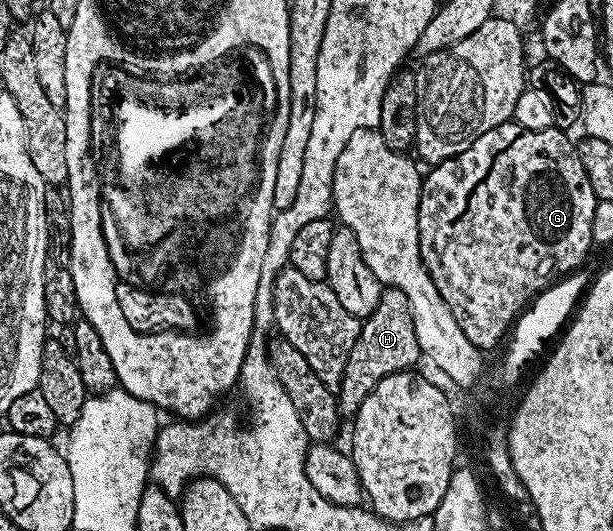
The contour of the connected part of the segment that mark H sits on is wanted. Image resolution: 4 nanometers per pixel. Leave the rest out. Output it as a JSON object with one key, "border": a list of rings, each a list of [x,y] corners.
{"border":[[[382,287],[379,306],[361,326],[361,333],[351,346],[350,357],[347,358],[345,373],[342,376],[341,386],[336,390],[337,408],[341,411],[342,417],[356,417],[359,406],[387,378],[396,372],[408,372],[416,369],[417,360],[422,359],[419,350],[419,342],[415,338],[415,322],[411,318],[411,306],[407,302],[407,294],[403,290]]]}

